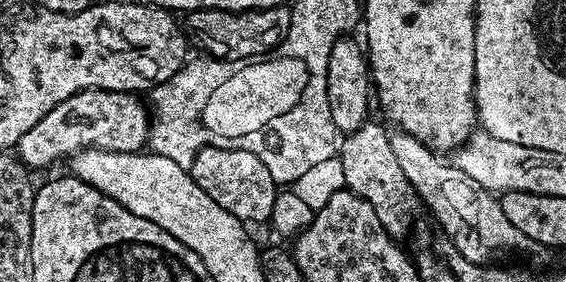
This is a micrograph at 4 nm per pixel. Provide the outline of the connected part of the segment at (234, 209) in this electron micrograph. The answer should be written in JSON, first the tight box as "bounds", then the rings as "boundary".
{"bounds":[189,148,277,226],"boundary":[[[201,148],[197,158],[189,161],[189,171],[197,186],[201,186],[221,210],[229,210],[229,214],[251,226],[262,220],[263,223],[270,221],[277,185],[261,158],[236,148]]]}

